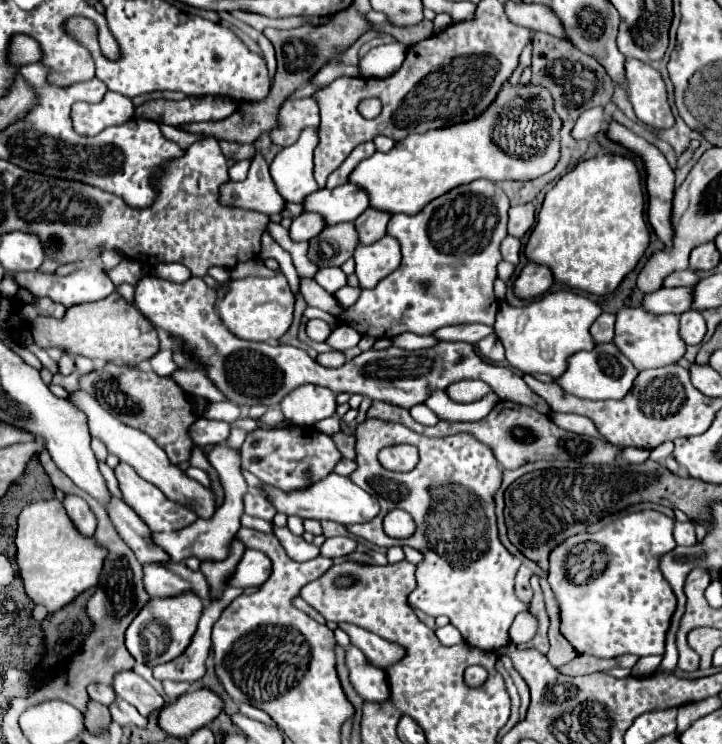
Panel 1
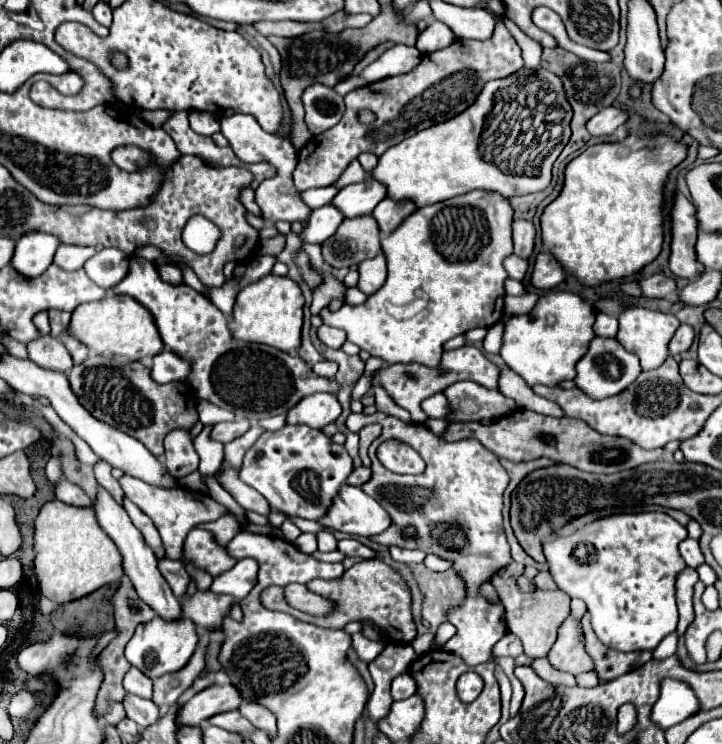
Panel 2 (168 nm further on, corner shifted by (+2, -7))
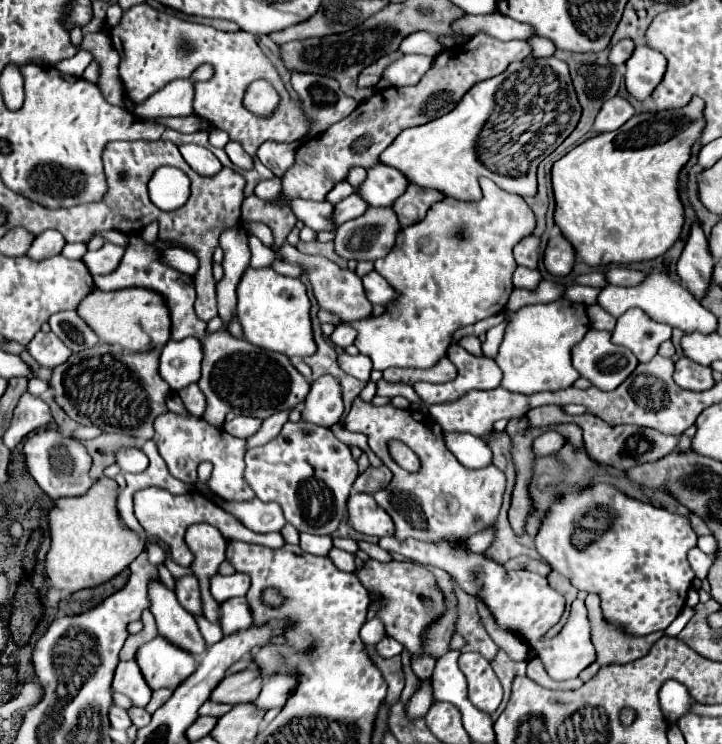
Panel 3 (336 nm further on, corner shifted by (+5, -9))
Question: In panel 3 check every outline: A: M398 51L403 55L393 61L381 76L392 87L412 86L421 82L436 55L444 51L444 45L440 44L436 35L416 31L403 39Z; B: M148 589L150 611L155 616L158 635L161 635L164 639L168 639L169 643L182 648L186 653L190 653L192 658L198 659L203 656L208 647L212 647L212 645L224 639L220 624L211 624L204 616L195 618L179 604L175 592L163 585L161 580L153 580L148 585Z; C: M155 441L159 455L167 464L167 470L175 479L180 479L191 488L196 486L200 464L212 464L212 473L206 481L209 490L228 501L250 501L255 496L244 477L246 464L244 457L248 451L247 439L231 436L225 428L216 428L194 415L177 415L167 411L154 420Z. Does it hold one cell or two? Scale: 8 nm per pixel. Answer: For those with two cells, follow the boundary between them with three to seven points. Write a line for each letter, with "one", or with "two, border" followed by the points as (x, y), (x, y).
A: two, border (403, 54), (420, 53), (427, 54), (433, 58)
B: two, border (196, 618), (198, 629), (208, 646)
C: one

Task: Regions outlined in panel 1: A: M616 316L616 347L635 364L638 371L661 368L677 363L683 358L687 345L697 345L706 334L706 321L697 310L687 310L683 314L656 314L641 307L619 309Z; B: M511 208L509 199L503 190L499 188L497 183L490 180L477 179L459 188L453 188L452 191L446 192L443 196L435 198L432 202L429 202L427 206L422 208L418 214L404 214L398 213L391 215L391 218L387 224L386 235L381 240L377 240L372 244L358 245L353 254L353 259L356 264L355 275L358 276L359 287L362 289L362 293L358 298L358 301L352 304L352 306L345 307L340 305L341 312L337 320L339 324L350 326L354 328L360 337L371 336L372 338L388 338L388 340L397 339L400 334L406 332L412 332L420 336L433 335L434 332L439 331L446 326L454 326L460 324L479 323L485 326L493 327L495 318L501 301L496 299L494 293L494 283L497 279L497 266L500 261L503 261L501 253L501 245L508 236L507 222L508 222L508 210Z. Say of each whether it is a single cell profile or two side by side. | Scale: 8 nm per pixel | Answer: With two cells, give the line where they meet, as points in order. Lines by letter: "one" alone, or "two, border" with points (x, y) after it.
A: two, border (679, 315), (678, 334), (687, 344)
B: two, border (386, 235), (396, 240), (400, 248), (400, 263), (373, 287), (362, 289)

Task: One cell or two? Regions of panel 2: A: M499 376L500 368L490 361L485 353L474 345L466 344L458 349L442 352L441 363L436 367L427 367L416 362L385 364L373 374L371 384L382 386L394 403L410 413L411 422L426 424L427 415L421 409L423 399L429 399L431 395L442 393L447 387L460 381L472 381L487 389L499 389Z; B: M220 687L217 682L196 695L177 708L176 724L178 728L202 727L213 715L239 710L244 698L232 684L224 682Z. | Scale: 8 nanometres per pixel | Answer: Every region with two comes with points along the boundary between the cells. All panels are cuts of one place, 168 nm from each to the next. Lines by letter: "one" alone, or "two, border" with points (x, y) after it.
A: one
B: one

